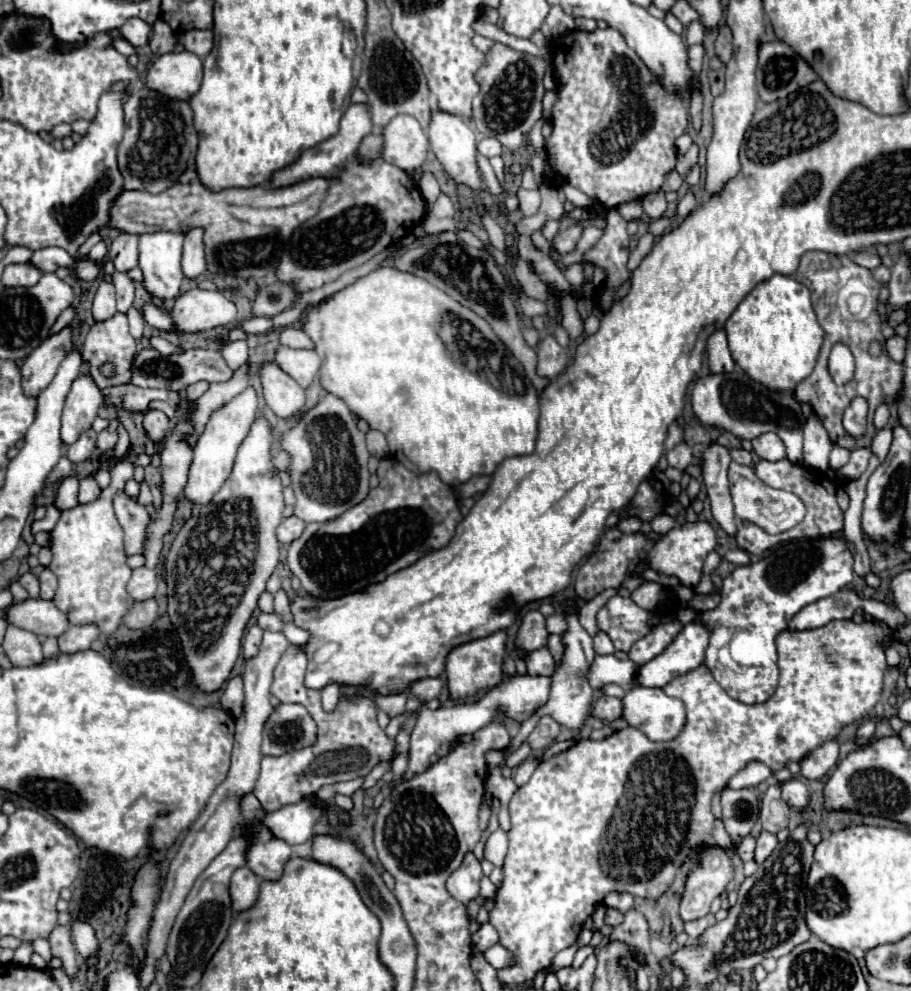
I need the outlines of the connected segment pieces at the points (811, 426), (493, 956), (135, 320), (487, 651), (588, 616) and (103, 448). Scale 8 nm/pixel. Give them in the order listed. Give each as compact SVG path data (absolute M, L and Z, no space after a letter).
M812 414L804 426L804 466L818 472L826 472L830 450L832 442L820 420Z
M496 944L496 946L492 946L490 950L486 950L486 952L484 952L484 956L486 956L486 960L488 960L492 966L496 966L496 970L516 964L516 962L514 962L512 952L508 952L502 944Z
M130 308L128 312L126 312L126 316L128 316L128 320L130 320L130 334L138 340L138 338L142 338L142 330L144 330L144 318L142 318L142 312L138 310L138 308Z
M496 632L492 636L486 636L484 640L474 640L454 648L446 660L446 680L448 680L450 698L464 700L474 696L476 692L496 686L504 678L504 672L502 672L504 652L506 652L506 632Z
M604 590L602 594L598 594L596 598L584 602L584 606L580 608L580 622L586 622L586 630L590 636L594 636L598 632L598 624L596 624L596 614L598 610L616 594L616 590Z
M114 419L110 421L110 426L106 428L106 430L102 430L100 434L98 434L98 450L100 452L110 452L110 450L114 450L114 446L116 446L116 442L118 442L118 419Z

